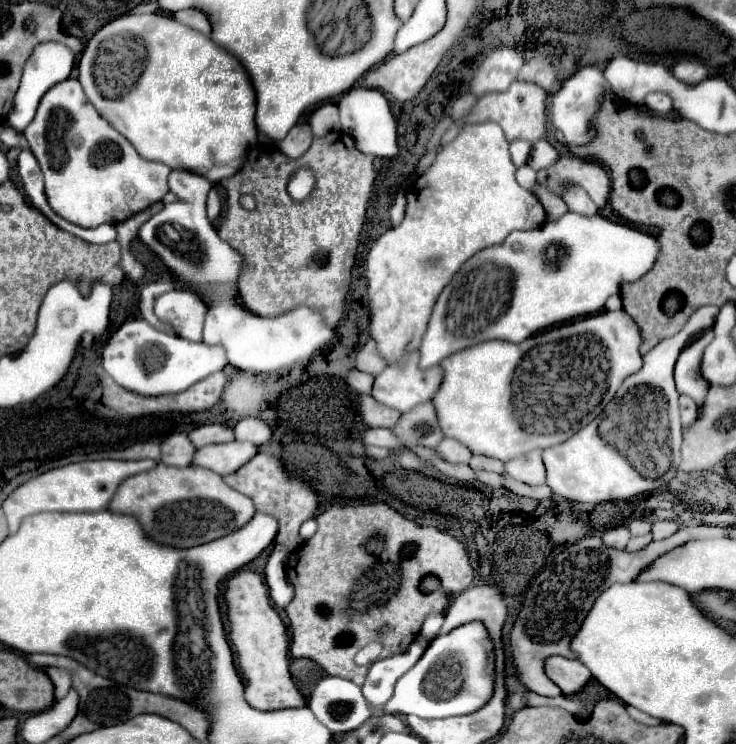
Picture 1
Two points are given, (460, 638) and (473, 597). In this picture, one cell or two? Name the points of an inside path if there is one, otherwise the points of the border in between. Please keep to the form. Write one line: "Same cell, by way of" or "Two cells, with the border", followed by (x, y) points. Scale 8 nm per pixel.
Two cells, with the border (440, 635), (448, 635), (452, 630), (470, 622), (481, 622), (486, 627), (488, 636), (491, 638), (495, 656)

